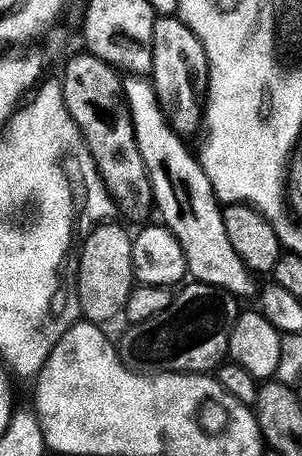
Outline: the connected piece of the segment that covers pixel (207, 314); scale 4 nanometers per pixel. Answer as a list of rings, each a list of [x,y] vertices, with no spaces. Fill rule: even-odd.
[[[188,283],[175,294],[172,306],[159,317],[146,319],[140,325],[129,328],[128,338],[122,345],[122,356],[131,368],[137,371],[163,371],[166,373],[211,374],[229,356],[232,325],[238,316],[237,298],[226,289],[199,283]]]

